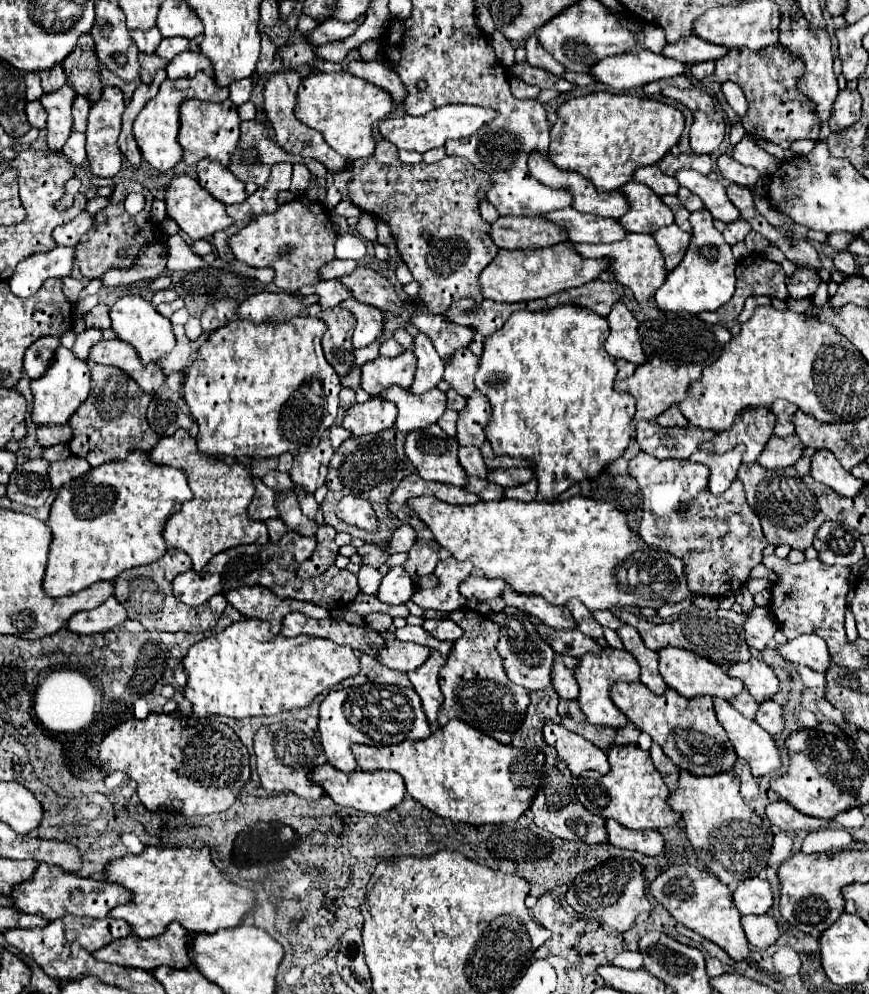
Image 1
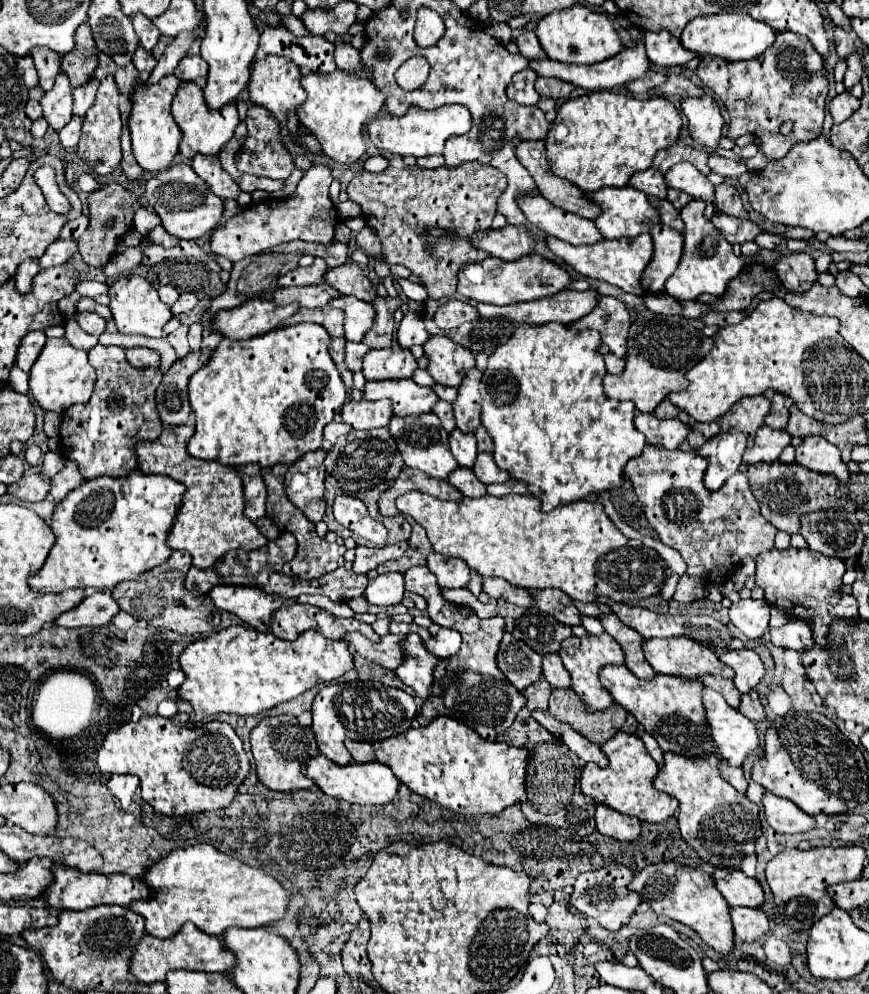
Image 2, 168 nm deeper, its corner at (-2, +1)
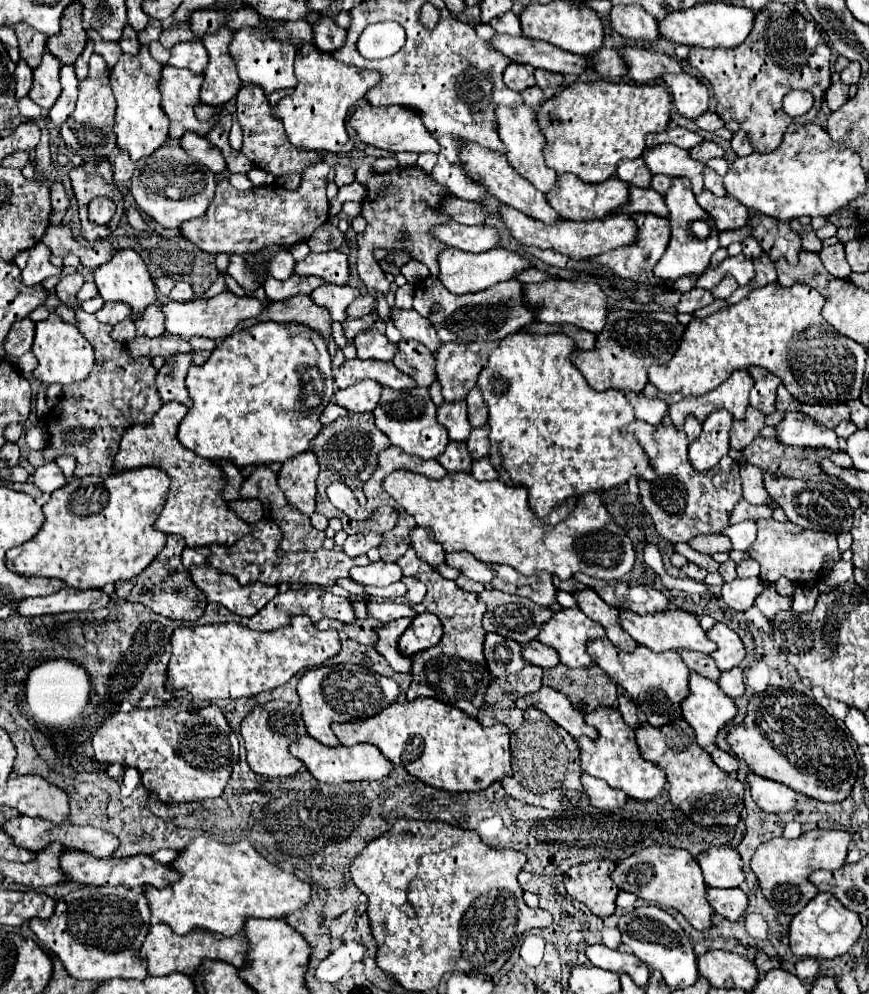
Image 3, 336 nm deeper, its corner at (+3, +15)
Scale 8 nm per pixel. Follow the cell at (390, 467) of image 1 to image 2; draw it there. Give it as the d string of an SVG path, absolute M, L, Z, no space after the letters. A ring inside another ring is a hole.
M377 428L377 430L351 430L345 436L339 436L337 442L333 444L333 448L329 450L327 458L325 458L325 468L327 468L327 478L325 478L325 502L327 502L327 512L323 516L323 522L329 526L331 532L335 532L337 536L343 538L343 526L335 524L331 506L333 506L333 498L339 494L347 494L347 496L355 496L359 500L365 502L369 514L383 522L385 528L389 530L389 544L393 542L401 542L407 540L411 534L411 526L407 520L397 520L397 518L387 518L383 514L379 514L377 502L379 496L383 494L383 490L387 490L387 486L391 486L391 482L395 482L397 474L401 474L403 470L403 458L395 446L395 438L391 438L391 432L387 428Z

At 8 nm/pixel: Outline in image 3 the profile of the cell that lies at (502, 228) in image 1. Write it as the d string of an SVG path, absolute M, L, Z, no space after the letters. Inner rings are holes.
M446 222L430 230L430 236L464 252L486 252L498 246L498 230L490 226L464 226L458 222Z

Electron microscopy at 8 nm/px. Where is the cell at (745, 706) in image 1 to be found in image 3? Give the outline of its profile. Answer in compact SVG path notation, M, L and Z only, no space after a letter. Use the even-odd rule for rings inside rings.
M682 650L680 652L682 660L686 662L686 666L698 674L702 674L704 678L710 678L710 680L718 680L720 676L720 670L716 668L714 660L708 656L708 654L702 654L702 652L694 652L694 650Z

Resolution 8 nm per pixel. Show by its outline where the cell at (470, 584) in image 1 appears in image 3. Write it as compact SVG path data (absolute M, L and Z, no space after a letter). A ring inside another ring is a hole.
M414 526L414 530L410 532L410 540L412 540L412 548L416 550L416 556L420 560L426 560L432 566L444 564L444 550L434 540L434 536L430 536L430 532L426 532L426 528Z

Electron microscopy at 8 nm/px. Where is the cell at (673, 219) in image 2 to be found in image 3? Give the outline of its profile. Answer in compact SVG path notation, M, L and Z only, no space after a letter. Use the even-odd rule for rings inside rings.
M630 186L630 204L626 204L626 208L620 208L618 212L650 212L656 216L668 216L668 208L664 204L664 196L660 196L658 192L654 192L652 188L642 190L642 188L634 188Z

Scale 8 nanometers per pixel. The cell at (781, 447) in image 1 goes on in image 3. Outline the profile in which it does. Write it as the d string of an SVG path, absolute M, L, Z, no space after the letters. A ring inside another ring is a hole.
M748 406L744 420L734 420L730 428L730 446L736 450L746 448L754 438L758 438L758 432L764 428L764 414L756 408Z

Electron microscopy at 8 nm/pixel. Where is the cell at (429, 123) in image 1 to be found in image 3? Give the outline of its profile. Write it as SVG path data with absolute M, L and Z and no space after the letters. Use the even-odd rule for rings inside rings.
M370 104L356 106L350 116L350 126L356 130L358 138L364 144L370 144L370 146L394 152L394 154L398 154L398 152L416 152L416 154L434 152L434 154L438 154L440 152L436 138L426 130L420 116L402 106L386 106L386 108L370 106Z

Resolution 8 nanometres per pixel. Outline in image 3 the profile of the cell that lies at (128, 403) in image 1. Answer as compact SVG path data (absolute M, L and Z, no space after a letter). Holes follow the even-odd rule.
M82 308L76 310L76 326L88 338L94 348L96 362L90 376L78 384L68 384L62 390L62 400L48 412L46 428L50 432L50 442L40 450L40 458L28 458L30 466L38 468L42 464L54 462L62 454L72 454L76 458L74 476L110 476L114 474L114 456L120 446L120 438L130 424L148 422L162 400L156 390L156 370L150 358L132 358L126 346L110 338L110 326L96 320L94 314L86 314Z

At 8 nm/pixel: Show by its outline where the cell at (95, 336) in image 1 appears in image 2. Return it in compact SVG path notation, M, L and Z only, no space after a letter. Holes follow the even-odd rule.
M77 314L77 322L79 322L79 326L87 332L87 334L95 334L95 336L99 336L99 334L103 334L105 332L105 328L107 328L107 324L105 324L105 320L101 318L101 316L97 316L97 314Z

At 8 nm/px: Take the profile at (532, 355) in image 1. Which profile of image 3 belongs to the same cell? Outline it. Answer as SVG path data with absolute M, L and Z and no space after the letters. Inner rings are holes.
M516 332L506 336L488 358L488 366L478 376L478 386L490 408L490 462L498 476L506 484L524 486L528 490L530 510L548 524L562 522L578 504L584 492L612 490L630 478L654 480L654 472L648 464L648 456L630 434L622 434L620 428L634 420L624 392L606 390L596 392L588 386L586 378L568 360L576 350L572 338L562 334L526 334Z

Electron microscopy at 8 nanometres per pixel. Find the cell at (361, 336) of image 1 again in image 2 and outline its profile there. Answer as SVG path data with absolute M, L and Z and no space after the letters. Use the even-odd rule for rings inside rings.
M339 296L329 304L333 308L345 310L345 338L349 342L361 342L365 332L373 326L373 320L375 320L373 304L351 296Z

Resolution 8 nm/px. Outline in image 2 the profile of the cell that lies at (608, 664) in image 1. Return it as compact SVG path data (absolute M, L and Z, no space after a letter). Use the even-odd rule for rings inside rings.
M601 634L601 636L587 636L587 638L569 638L567 642L563 642L561 650L559 650L559 656L565 664L565 668L569 670L571 674L571 680L573 680L573 690L581 696L581 700L585 702L585 706L589 710L607 710L611 704L613 704L613 698L611 694L603 688L603 684L599 682L599 670L607 664L623 664L625 658L623 658L623 650L619 646L619 642L615 642L615 638L611 638L609 634Z

